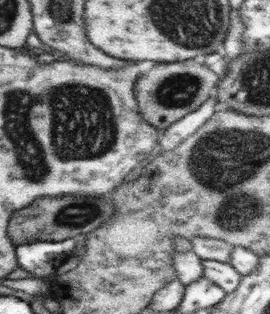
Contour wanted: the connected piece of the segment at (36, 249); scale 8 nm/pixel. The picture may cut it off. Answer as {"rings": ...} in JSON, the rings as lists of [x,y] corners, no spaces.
{"rings":[[[75,240],[33,242],[16,247],[18,265],[36,277],[48,277],[63,265],[75,250]]]}

